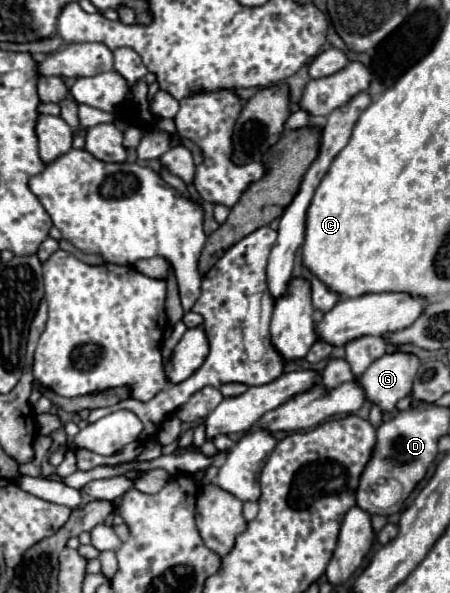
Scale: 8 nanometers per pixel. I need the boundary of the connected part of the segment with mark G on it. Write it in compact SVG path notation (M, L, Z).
M395 351L395 353L385 353L383 357L375 359L367 371L361 375L361 385L367 393L367 399L375 405L381 407L381 411L393 411L395 403L403 397L407 397L411 393L413 387L413 379L415 373L419 369L419 357L415 353L407 353L407 351Z

